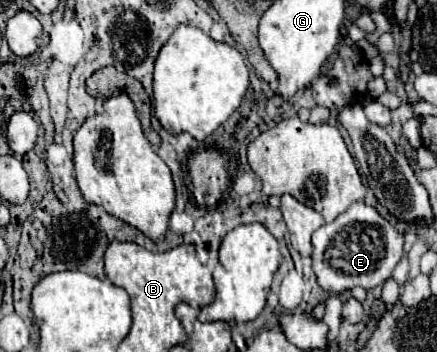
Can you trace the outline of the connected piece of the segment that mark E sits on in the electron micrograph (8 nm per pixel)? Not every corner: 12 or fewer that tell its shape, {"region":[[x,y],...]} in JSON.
{"region":[[363,201],[313,233],[329,293],[391,277],[403,235]]}

